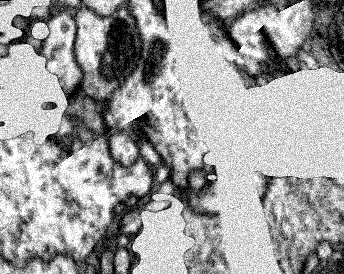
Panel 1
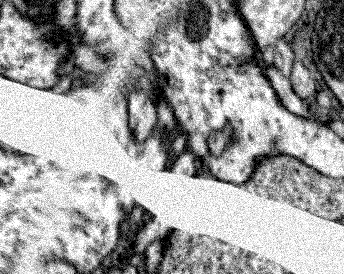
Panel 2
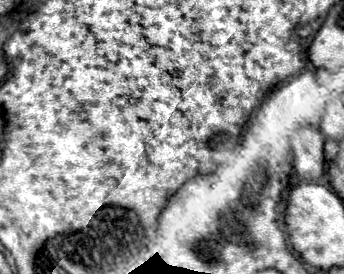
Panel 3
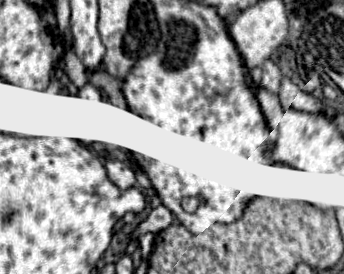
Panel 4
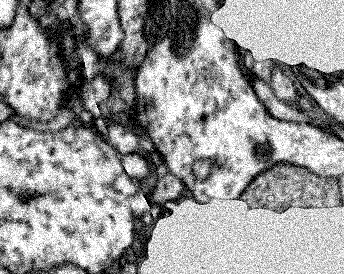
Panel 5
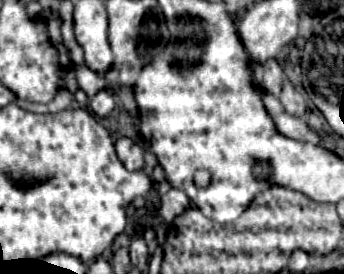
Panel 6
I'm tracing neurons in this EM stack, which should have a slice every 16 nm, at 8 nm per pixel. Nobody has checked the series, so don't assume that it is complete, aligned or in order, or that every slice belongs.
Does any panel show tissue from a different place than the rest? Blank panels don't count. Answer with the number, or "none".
3

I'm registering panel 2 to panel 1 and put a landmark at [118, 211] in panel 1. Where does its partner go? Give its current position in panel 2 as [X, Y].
[124, 228]

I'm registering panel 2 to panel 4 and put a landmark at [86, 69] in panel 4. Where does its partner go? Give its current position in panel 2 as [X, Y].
[105, 55]

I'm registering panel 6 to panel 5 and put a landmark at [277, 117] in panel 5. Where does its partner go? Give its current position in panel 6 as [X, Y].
[283, 135]

